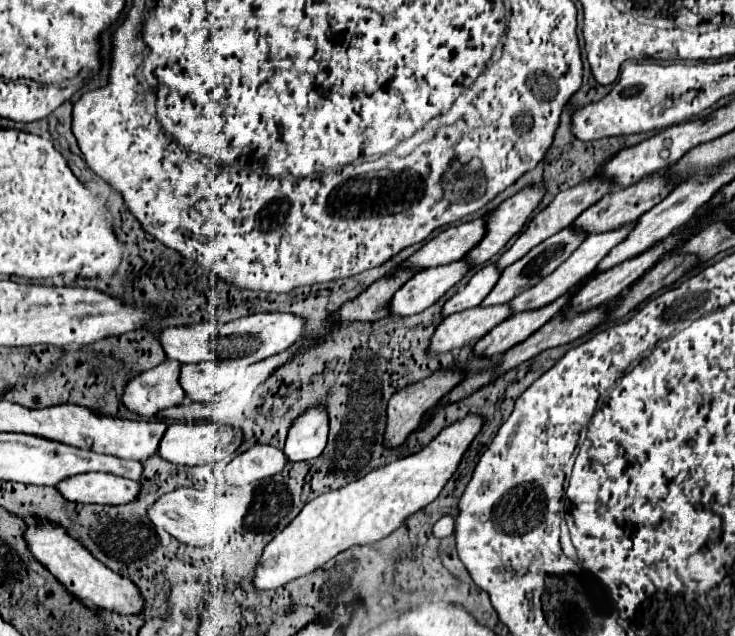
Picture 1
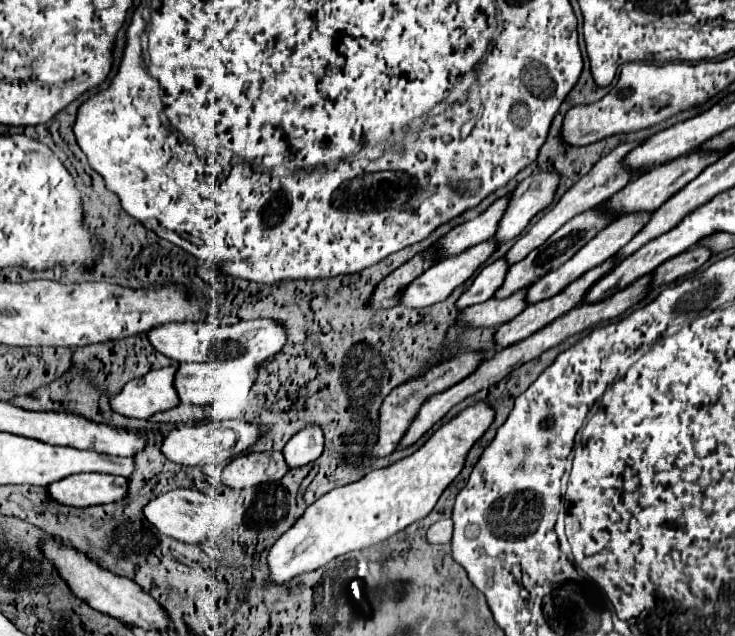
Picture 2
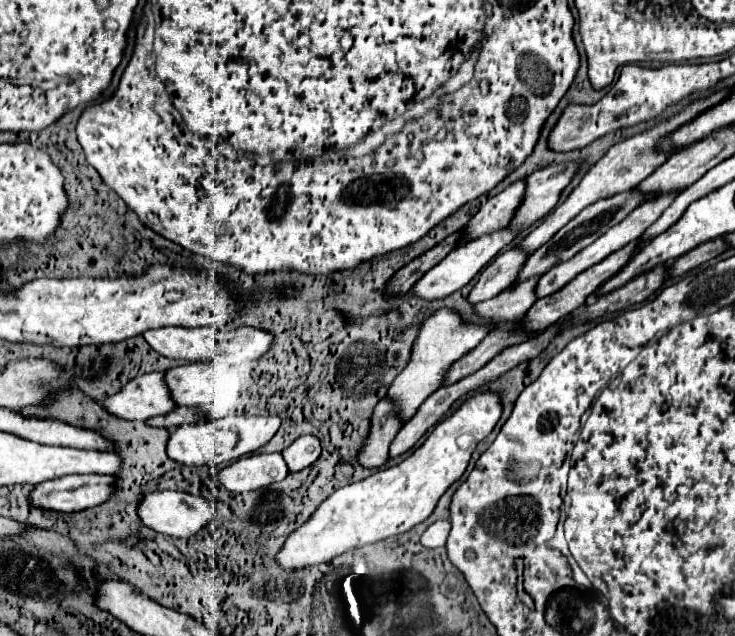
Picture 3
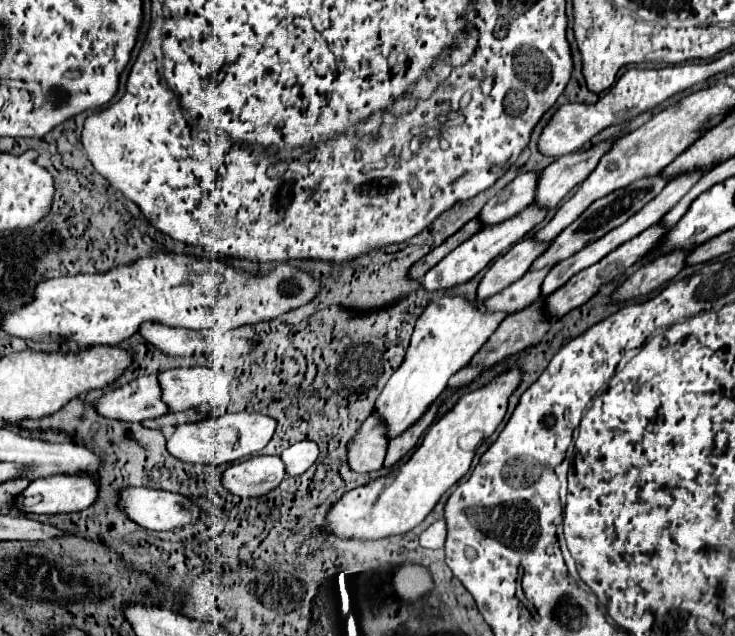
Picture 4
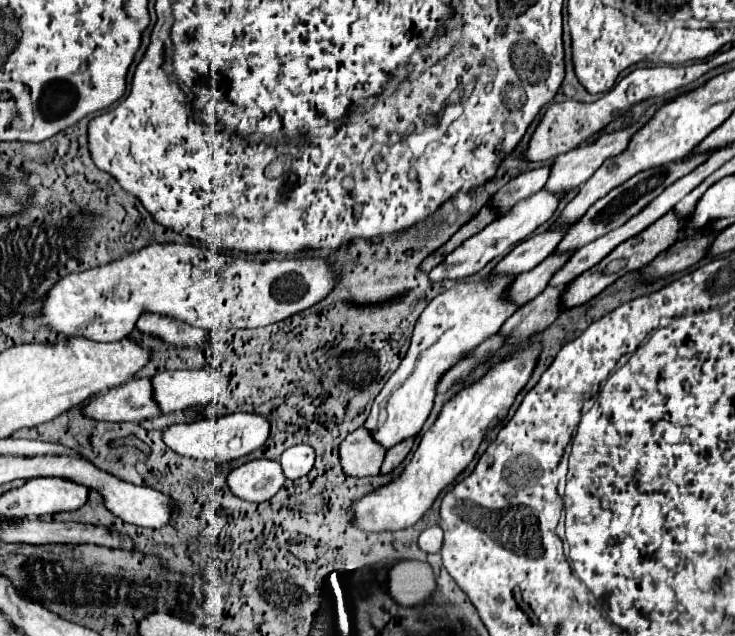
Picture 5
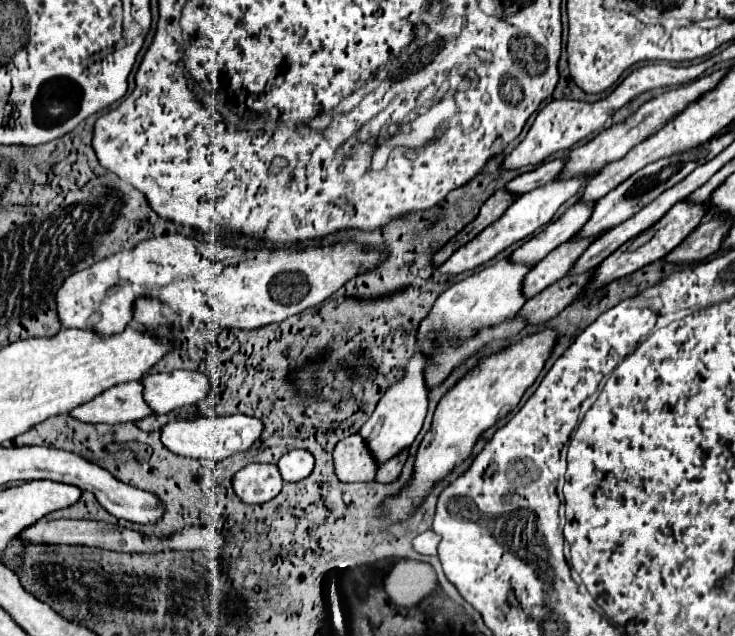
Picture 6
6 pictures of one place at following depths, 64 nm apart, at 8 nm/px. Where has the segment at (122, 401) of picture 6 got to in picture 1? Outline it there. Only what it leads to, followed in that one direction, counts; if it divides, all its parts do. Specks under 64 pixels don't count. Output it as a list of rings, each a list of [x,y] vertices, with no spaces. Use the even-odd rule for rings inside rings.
[[[166,360],[152,370],[146,370],[128,382],[122,396],[124,404],[146,418],[152,418],[164,408],[184,402],[184,390],[180,388],[180,368],[176,360]]]

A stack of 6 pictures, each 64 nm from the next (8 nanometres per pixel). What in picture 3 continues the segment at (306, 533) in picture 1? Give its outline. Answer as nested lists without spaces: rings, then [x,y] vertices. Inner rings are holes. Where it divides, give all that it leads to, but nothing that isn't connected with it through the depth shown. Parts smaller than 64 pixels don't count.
[[[474,394],[452,416],[438,422],[426,442],[400,464],[378,470],[368,478],[342,486],[330,494],[312,516],[288,534],[274,560],[280,570],[292,572],[330,562],[332,558],[402,534],[424,522],[440,496],[464,474],[470,454],[500,420],[502,406],[498,394]]]

